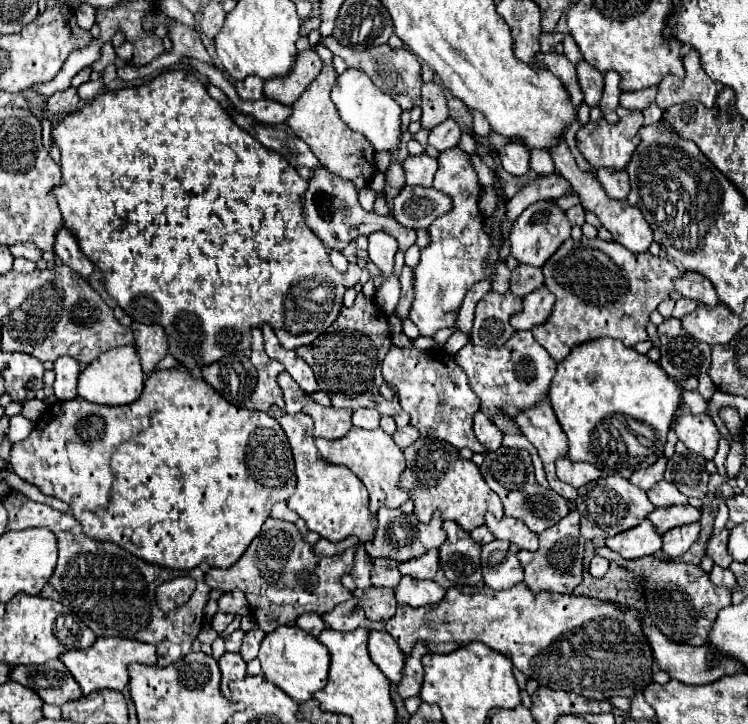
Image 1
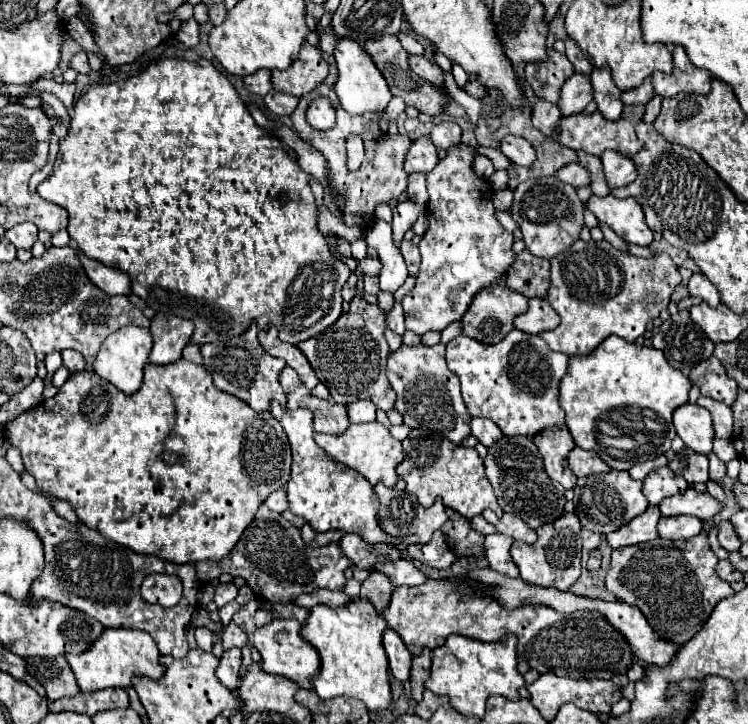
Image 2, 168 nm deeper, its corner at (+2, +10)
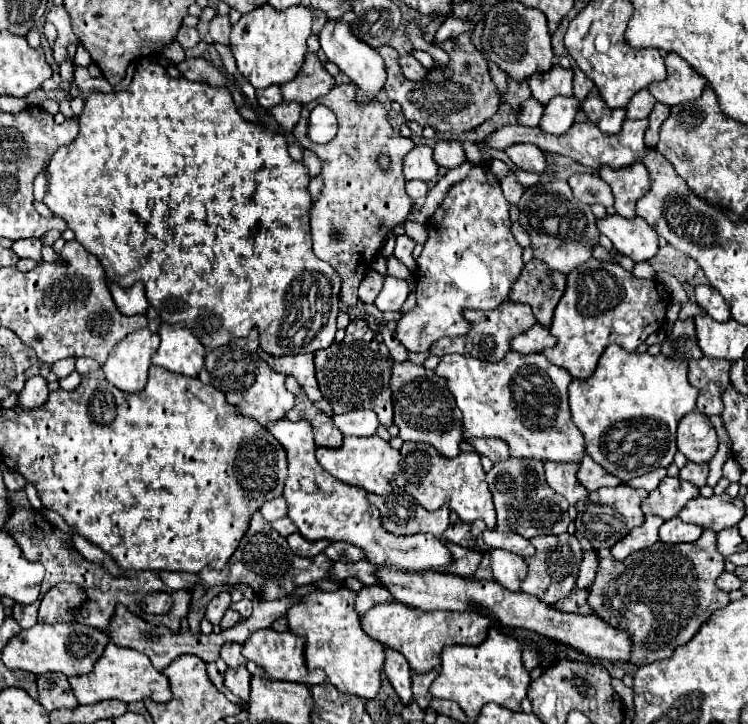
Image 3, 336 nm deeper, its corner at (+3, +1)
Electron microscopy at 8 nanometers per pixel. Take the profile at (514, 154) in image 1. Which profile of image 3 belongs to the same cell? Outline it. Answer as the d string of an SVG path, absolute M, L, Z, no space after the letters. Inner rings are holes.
M519 143L519 145L513 145L513 147L507 147L505 149L507 157L523 171L531 171L531 173L543 173L545 167L547 167L547 159L545 159L545 153L535 147L535 145L525 145L525 143Z

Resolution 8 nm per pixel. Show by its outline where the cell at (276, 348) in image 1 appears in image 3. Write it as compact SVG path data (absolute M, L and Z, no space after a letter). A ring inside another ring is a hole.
M263 353L261 357L273 371L295 377L311 401L321 401L321 391L315 379L315 355L313 353L289 355L289 357L273 357L273 355Z

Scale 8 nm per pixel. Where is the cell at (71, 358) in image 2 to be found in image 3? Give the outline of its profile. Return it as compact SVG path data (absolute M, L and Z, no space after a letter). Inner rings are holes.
M81 357L81 359L77 359L75 371L77 371L79 375L89 375L89 373L97 371L99 367L101 367L101 365L99 365L99 361L95 361L95 359L89 359L89 357Z

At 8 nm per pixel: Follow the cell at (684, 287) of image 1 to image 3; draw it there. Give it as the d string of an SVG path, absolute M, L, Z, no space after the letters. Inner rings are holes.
M697 285L695 287L695 297L697 297L699 307L703 307L707 311L707 315L713 317L715 321L729 321L731 319L731 307L715 287Z

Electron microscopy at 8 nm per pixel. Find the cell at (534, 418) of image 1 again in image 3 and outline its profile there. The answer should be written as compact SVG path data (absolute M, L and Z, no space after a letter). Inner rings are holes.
M545 463L545 477L549 487L563 495L569 505L575 505L577 501L589 497L589 491L575 477L577 469L579 467L573 467L573 463Z

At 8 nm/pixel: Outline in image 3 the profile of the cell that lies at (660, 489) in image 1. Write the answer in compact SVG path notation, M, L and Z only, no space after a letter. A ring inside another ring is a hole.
M665 477L661 485L649 493L649 497L641 503L645 515L659 515L665 521L679 515L679 511L687 505L687 501L699 497L699 489L691 483L681 481L679 477Z

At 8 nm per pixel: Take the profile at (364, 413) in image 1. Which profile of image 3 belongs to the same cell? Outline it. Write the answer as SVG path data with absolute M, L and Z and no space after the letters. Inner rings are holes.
M357 409L357 411L349 411L345 415L333 415L331 417L335 427L343 433L343 435L355 435L355 437L371 437L375 435L377 427L379 427L379 419L373 411L367 409Z

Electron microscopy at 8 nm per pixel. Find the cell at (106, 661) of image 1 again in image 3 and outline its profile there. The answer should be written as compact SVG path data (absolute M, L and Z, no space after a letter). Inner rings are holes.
M109 643L109 647L105 649L105 655L101 655L101 659L97 661L93 675L69 677L69 683L81 705L97 703L103 699L119 699L123 703L143 701L145 697L149 697L157 703L167 703L171 699L171 689L169 689L167 677L151 665L151 661L145 653L139 653L135 649L117 647L113 643Z

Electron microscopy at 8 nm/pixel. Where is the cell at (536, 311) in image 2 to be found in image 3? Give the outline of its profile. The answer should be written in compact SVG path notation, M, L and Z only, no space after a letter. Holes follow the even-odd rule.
M537 323L529 331L525 331L525 335L517 335L517 339L513 339L511 343L511 349L521 355L529 355L529 353L543 353L547 347L553 347L555 343L557 339L547 331L547 327L541 327Z

